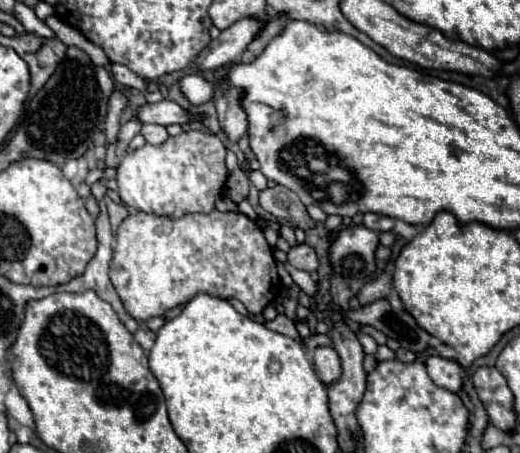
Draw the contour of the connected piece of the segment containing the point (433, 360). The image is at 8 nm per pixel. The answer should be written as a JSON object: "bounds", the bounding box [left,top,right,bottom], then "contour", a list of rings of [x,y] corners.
{"bounds":[427,356,463,392],"contour":[[[429,356],[427,358],[427,372],[429,372],[431,380],[445,390],[459,392],[463,386],[463,382],[461,382],[463,370],[457,362],[445,360],[441,356]]]}

